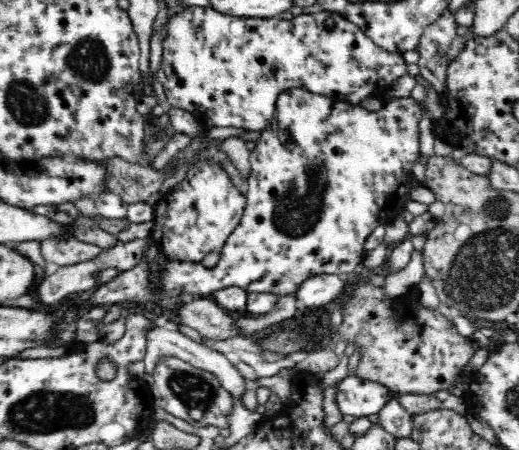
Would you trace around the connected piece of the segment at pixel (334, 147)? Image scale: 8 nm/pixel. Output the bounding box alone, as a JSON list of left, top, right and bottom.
[161,88,423,298]

